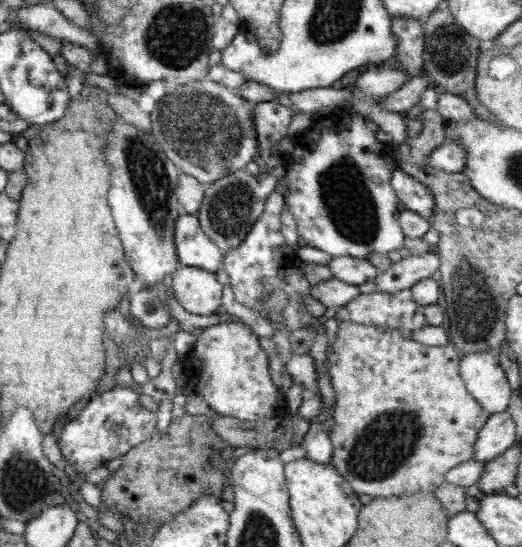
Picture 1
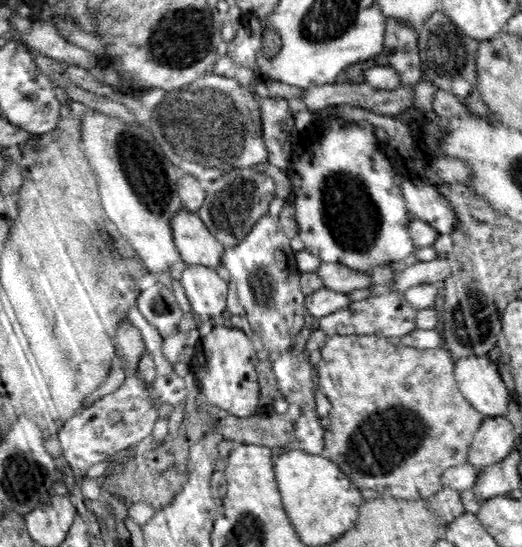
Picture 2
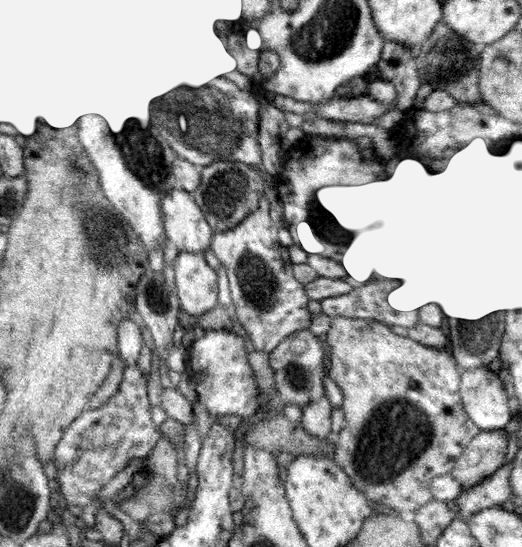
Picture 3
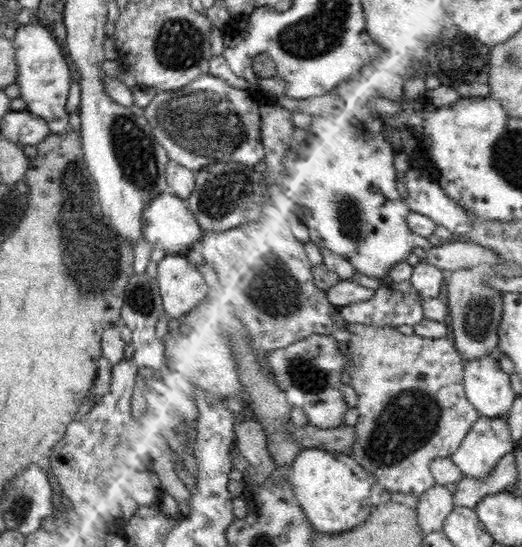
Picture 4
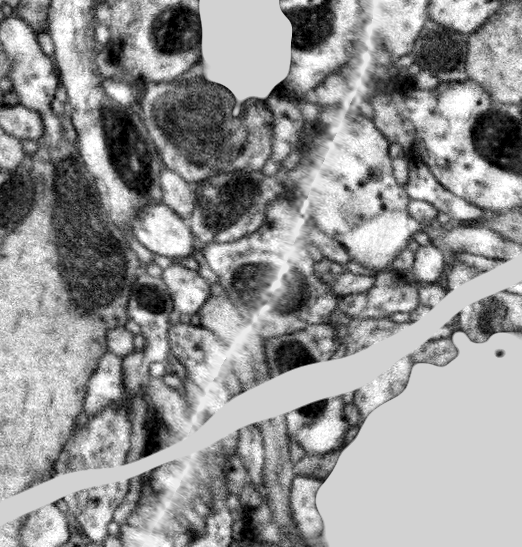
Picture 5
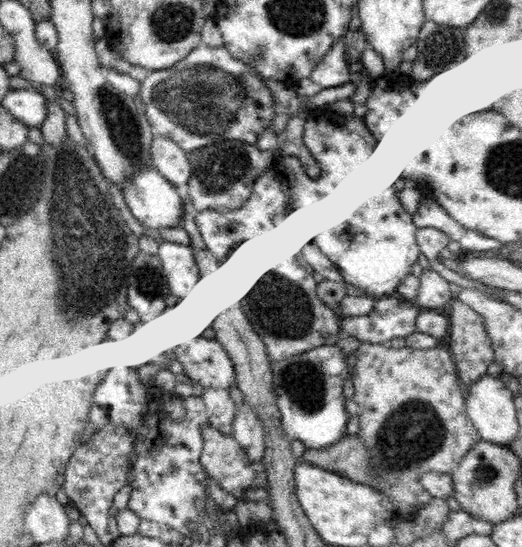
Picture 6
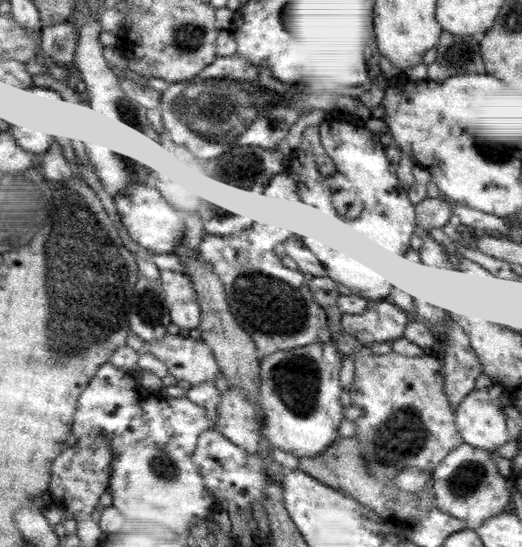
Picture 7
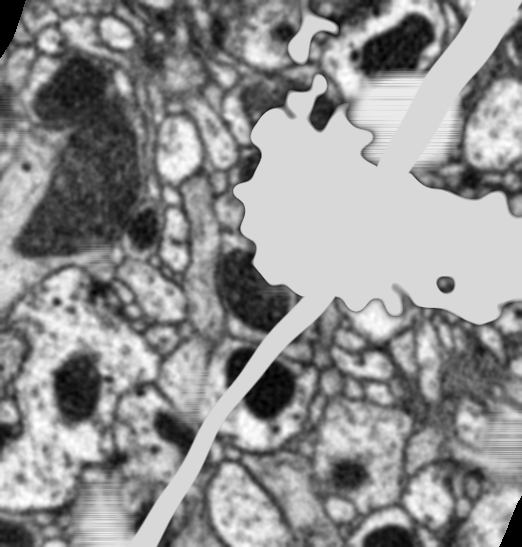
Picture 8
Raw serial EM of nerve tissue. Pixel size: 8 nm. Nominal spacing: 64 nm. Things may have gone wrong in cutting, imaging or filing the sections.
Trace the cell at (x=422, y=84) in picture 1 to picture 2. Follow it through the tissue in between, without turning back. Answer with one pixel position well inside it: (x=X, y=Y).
(x=364, y=96)

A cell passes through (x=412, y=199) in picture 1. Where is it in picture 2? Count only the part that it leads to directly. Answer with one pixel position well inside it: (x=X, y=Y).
(x=426, y=204)

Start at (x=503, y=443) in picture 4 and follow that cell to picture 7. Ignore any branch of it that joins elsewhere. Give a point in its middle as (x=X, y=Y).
(x=467, y=486)

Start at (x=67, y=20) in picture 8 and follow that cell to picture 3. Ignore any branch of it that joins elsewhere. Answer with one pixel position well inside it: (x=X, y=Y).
(x=8, y=153)

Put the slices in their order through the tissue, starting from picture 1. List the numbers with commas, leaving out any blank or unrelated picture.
1, 2, 3, 4, 5, 6, 7, 8

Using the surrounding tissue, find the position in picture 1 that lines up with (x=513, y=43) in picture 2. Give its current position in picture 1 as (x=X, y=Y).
(x=518, y=46)

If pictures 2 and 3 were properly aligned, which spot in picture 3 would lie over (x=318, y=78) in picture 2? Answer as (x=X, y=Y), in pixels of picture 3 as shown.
(x=313, y=93)

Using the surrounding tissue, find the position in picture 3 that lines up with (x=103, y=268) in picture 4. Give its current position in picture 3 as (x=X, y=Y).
(x=116, y=254)

